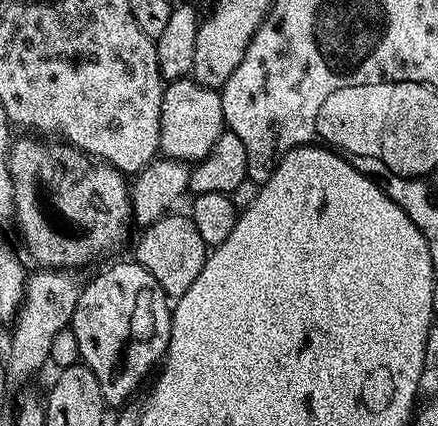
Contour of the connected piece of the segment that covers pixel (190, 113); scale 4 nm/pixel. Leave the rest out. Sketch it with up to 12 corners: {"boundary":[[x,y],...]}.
{"boundary":[[165,86],[160,153],[196,164],[226,129],[218,91]]}

